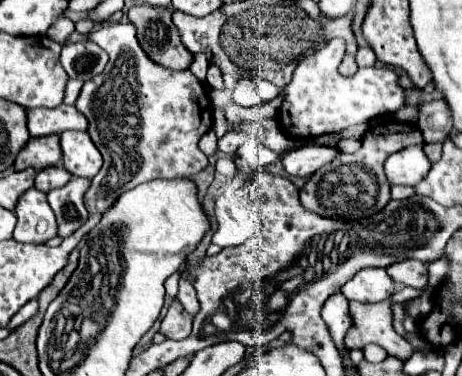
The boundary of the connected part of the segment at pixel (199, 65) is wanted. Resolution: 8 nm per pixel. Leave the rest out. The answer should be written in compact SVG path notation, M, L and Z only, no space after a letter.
M197 54L197 56L193 58L193 64L191 64L189 70L197 76L199 82L205 82L205 72L207 72L207 68L209 68L209 64L205 62L205 56L203 56L203 54Z

